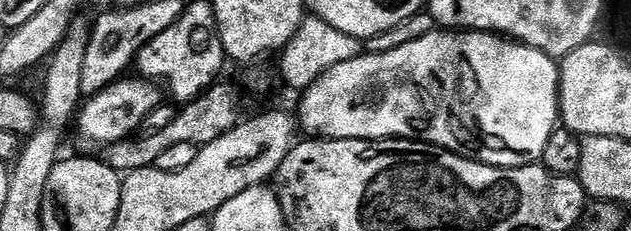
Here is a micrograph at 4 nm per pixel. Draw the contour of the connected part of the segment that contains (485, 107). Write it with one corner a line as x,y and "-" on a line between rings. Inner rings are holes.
445,28
434,29
432,34
423,36
414,42
403,44
399,48
395,48
391,52
383,52
382,54
366,54
362,53
355,60
347,60
347,64
335,64
335,68
331,68
327,72
323,72
323,76
319,76
319,80
315,80
315,84
311,84
309,89
300,95
301,98
301,118
299,114
299,126
306,130
310,139
318,138
414,138
416,142
429,142
433,146
442,146
444,150
450,150
453,154
458,154
460,158
469,158
472,162
482,162
488,166
498,166
504,170
511,168
519,168
520,166
531,166
540,163
543,156
543,148
547,148
547,140
551,140
553,131
559,126
559,103
557,101
557,84
559,81
559,66
554,59
549,58
543,52
539,52
530,46
520,45
504,36
498,36
488,32
450,32

